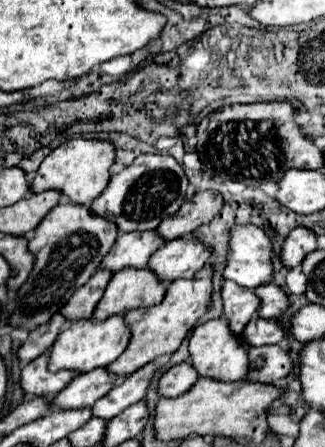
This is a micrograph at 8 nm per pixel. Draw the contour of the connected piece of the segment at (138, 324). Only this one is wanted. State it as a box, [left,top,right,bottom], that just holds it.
[106,264,212,380]

